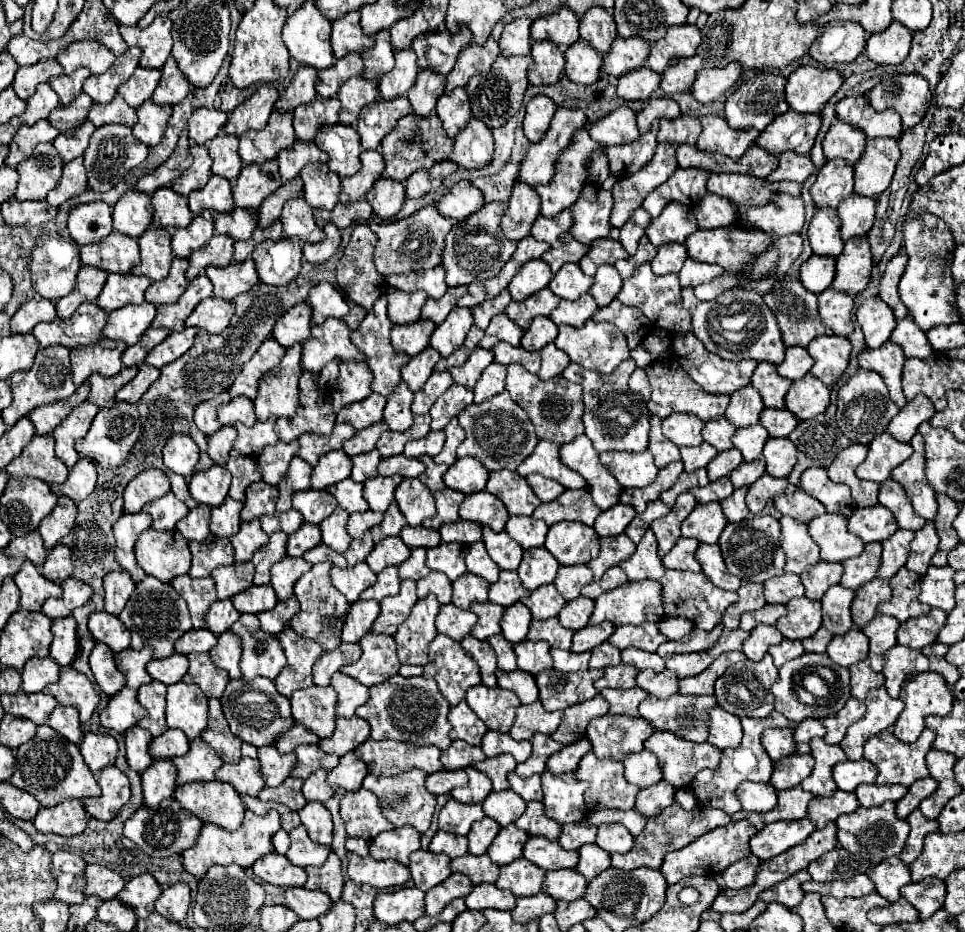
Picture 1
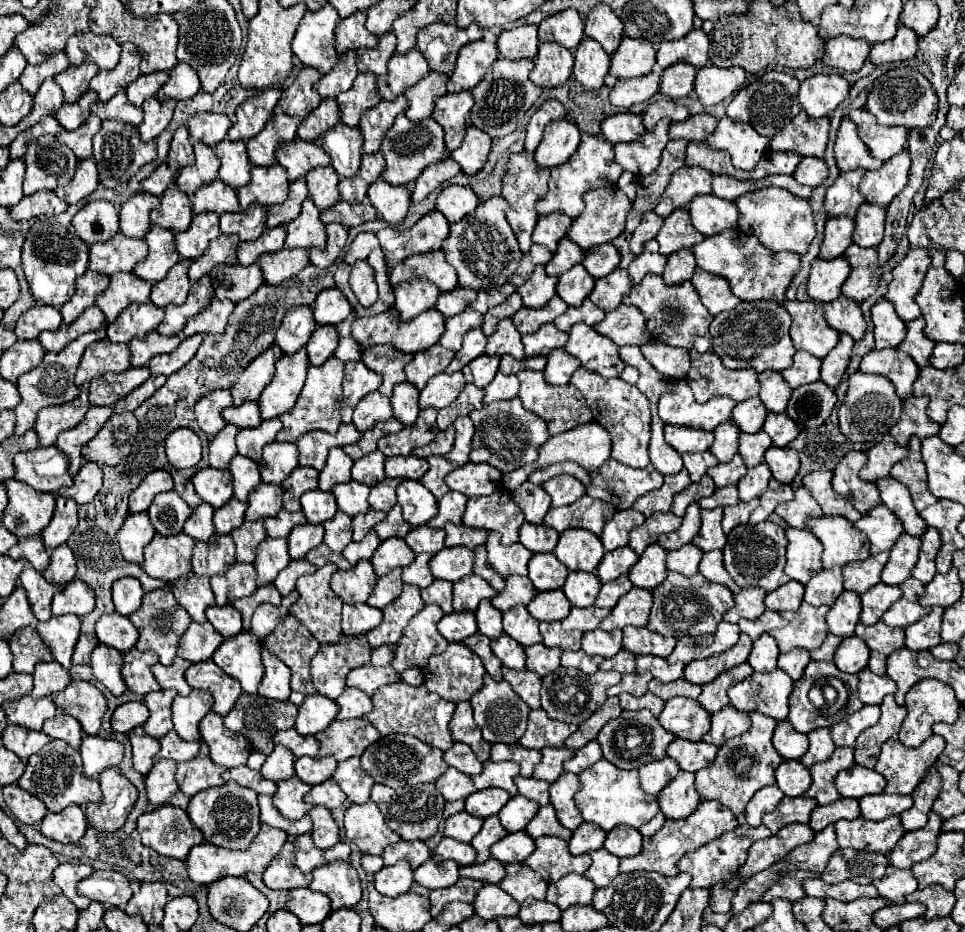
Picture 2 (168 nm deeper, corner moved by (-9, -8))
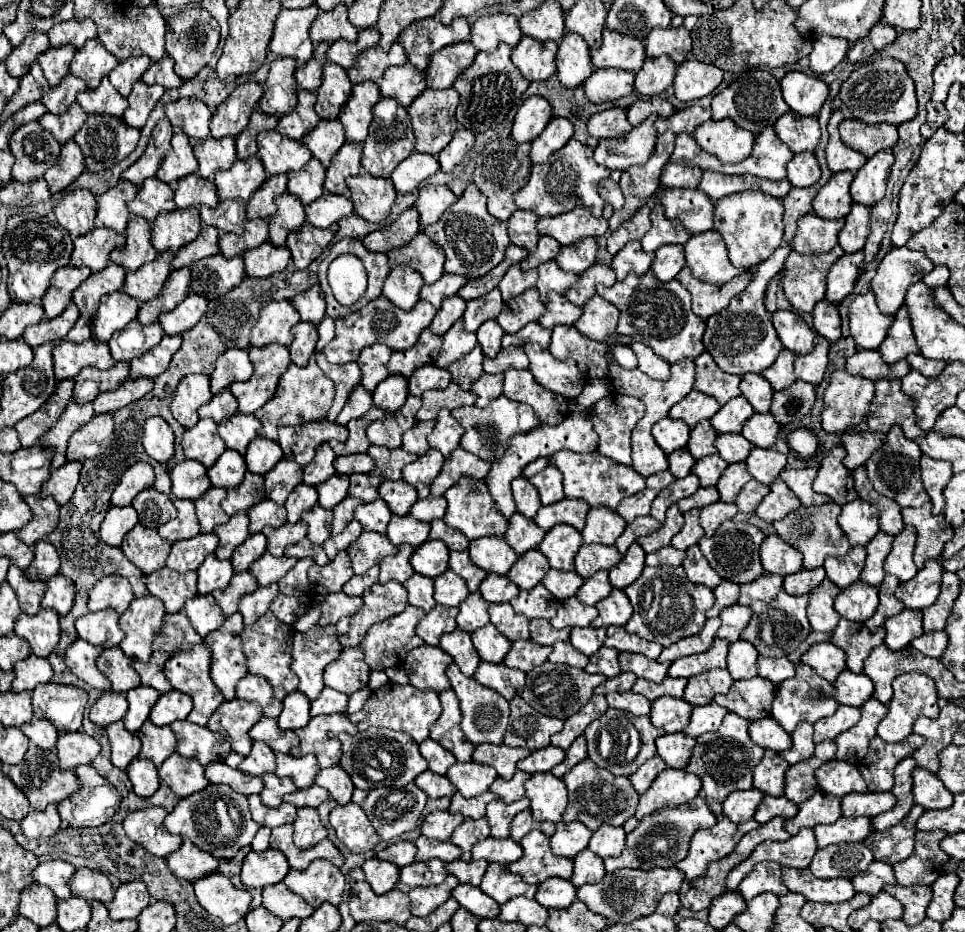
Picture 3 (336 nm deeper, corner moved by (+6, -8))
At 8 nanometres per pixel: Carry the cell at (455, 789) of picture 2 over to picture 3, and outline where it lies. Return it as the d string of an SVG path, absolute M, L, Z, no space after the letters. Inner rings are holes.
M424 771L414 781L428 797L452 797L456 793L456 787L448 781L444 775L436 775L432 771Z

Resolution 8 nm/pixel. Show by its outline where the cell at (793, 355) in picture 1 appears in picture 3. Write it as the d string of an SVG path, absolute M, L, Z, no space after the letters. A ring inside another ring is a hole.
M782 349L774 361L774 365L770 365L768 369L762 371L762 375L770 381L772 389L778 391L778 389L786 389L788 385L792 385L796 381L796 375L794 375L794 353L788 351L788 349Z

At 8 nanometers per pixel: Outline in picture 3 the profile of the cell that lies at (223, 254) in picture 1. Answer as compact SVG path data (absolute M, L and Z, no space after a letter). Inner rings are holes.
M204 225L200 235L192 243L184 245L182 249L178 249L178 253L176 253L174 261L172 261L172 267L174 269L190 267L194 261L204 259L204 257L212 257L218 251L220 251L218 249L218 229Z

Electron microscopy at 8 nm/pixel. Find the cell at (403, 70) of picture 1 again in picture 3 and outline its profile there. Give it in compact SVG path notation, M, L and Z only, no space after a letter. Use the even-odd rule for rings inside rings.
M394 41L390 51L382 51L380 47L370 47L368 51L358 53L356 63L348 69L348 77L352 83L360 81L374 81L380 83L384 71L392 65L404 65L408 61L404 47Z

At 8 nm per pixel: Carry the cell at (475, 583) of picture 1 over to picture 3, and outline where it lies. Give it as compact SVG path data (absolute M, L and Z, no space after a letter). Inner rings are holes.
M446 569L446 573L434 579L434 587L436 587L434 599L440 605L458 607L468 597L468 587L464 585L464 579L452 573L450 569Z

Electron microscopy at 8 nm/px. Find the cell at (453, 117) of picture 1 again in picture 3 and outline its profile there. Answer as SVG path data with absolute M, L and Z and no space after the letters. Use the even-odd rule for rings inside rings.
M448 87L444 91L424 89L410 105L408 117L414 127L416 153L438 155L452 139L458 123L454 111L458 107L458 93Z

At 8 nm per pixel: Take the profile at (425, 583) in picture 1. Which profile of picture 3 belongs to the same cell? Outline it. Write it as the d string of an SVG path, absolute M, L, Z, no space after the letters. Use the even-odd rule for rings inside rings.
M414 573L406 583L404 583L406 591L408 591L408 603L414 607L420 607L424 611L430 611L436 601L434 601L434 579L424 577L420 573Z

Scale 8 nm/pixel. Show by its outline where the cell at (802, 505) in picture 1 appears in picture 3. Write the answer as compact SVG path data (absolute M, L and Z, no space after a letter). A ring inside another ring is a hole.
M778 479L770 483L770 493L760 501L756 507L756 515L768 523L778 521L778 517L788 515L792 509L800 507L800 499L794 495L794 491Z

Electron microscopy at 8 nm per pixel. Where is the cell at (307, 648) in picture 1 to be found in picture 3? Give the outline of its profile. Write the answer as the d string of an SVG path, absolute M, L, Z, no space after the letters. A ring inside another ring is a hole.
M264 613L260 621L244 627L240 637L242 637L242 651L246 655L248 673L264 677L272 685L276 699L282 701L288 693L298 689L296 673L290 669L292 665L292 627L290 625L284 625L282 621L272 617L272 613Z

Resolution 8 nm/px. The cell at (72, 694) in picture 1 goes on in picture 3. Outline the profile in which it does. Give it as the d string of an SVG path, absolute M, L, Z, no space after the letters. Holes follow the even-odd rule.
M44 683L32 689L34 717L48 719L60 733L78 731L82 727L82 713L88 693L80 687Z

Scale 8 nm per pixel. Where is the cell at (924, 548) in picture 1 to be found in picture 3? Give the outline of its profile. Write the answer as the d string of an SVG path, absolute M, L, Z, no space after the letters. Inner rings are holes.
M906 525L896 537L892 545L892 553L884 561L884 573L896 575L900 581L908 581L918 573L918 567L914 565L914 543L916 543L916 529L912 525Z

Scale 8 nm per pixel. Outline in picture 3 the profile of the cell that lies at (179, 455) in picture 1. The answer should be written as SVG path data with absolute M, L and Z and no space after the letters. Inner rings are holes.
M148 417L144 423L142 445L158 463L166 463L174 455L174 433L162 417Z

